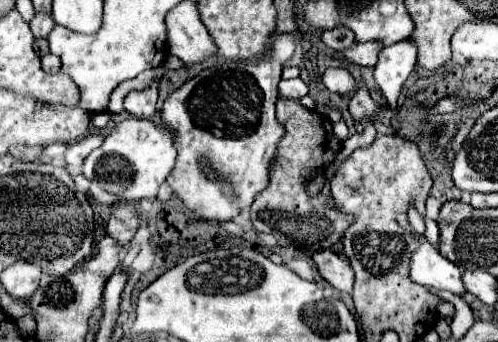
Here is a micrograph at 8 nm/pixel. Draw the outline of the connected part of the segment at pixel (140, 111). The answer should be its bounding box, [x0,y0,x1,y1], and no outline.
[124,82,158,118]

